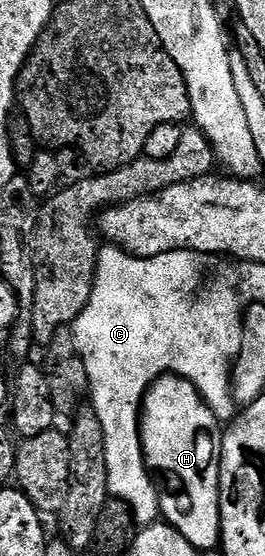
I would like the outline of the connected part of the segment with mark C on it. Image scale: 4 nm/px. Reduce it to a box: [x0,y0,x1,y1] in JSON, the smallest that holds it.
[71,244,245,527]

